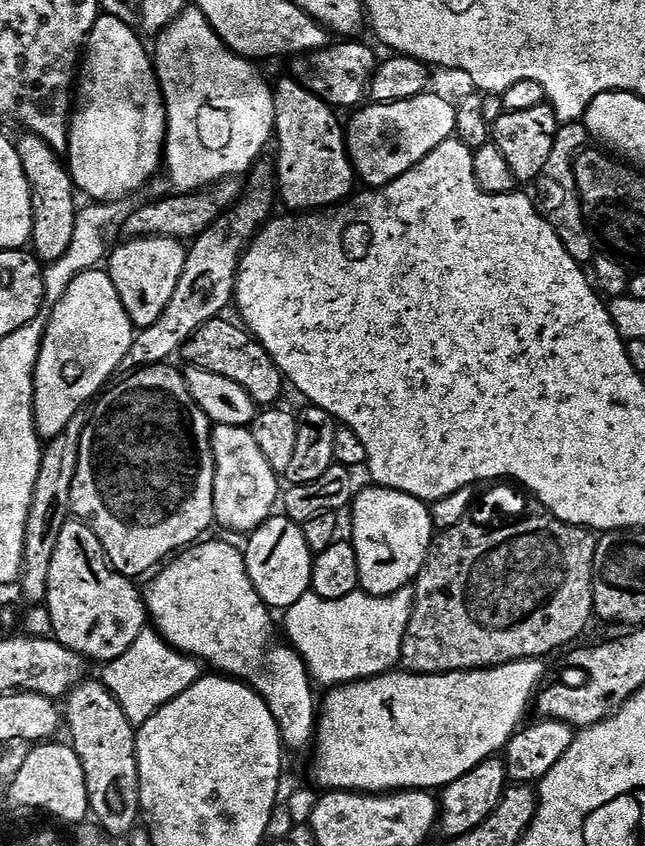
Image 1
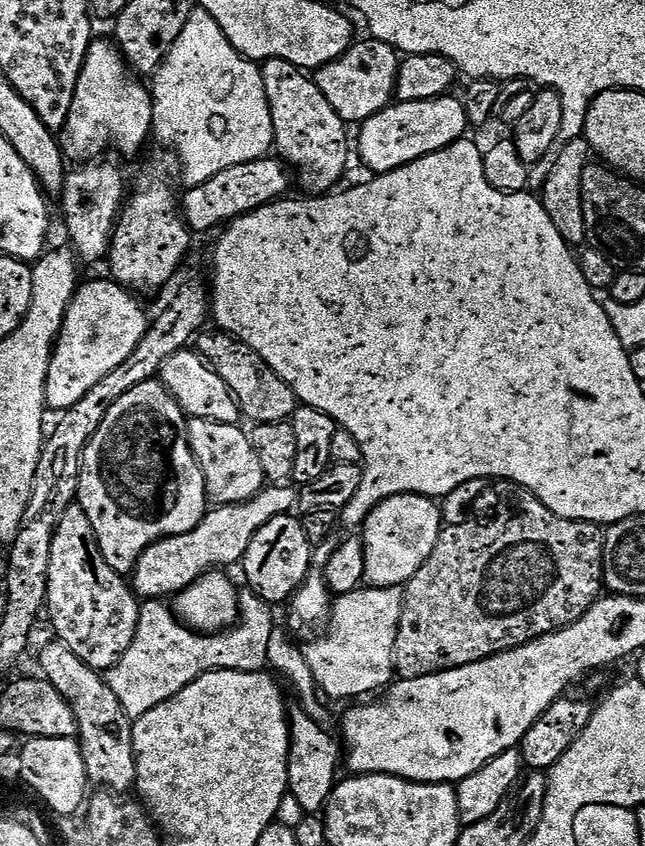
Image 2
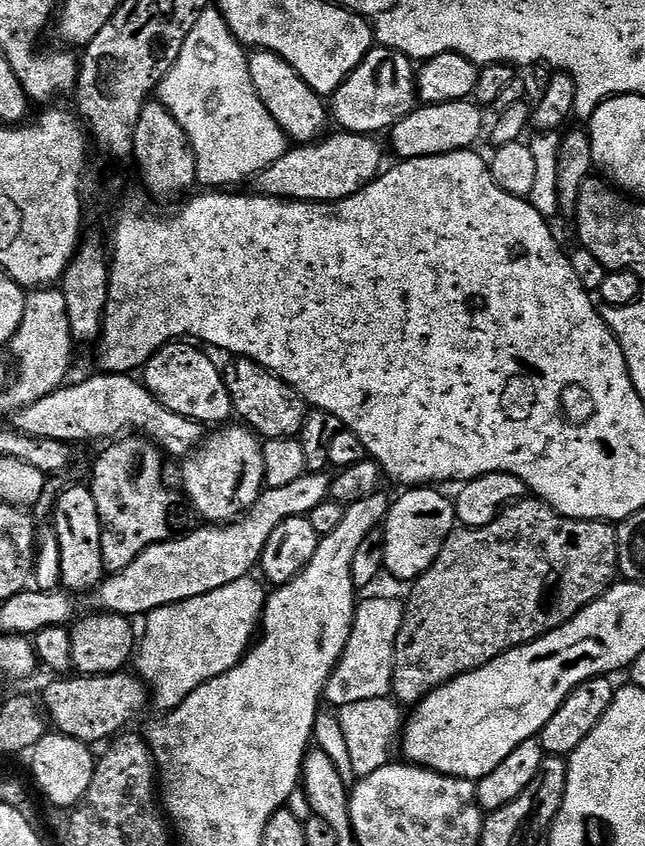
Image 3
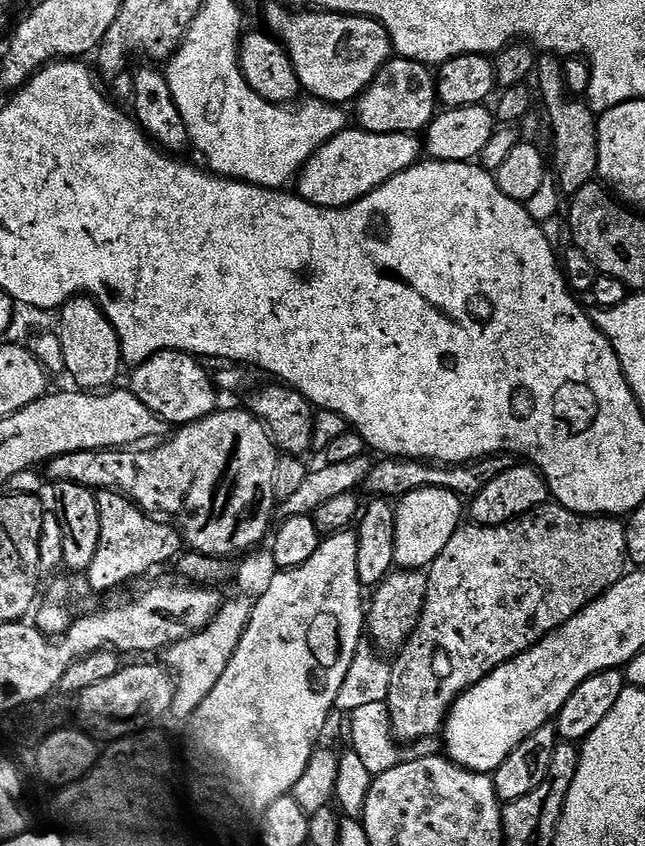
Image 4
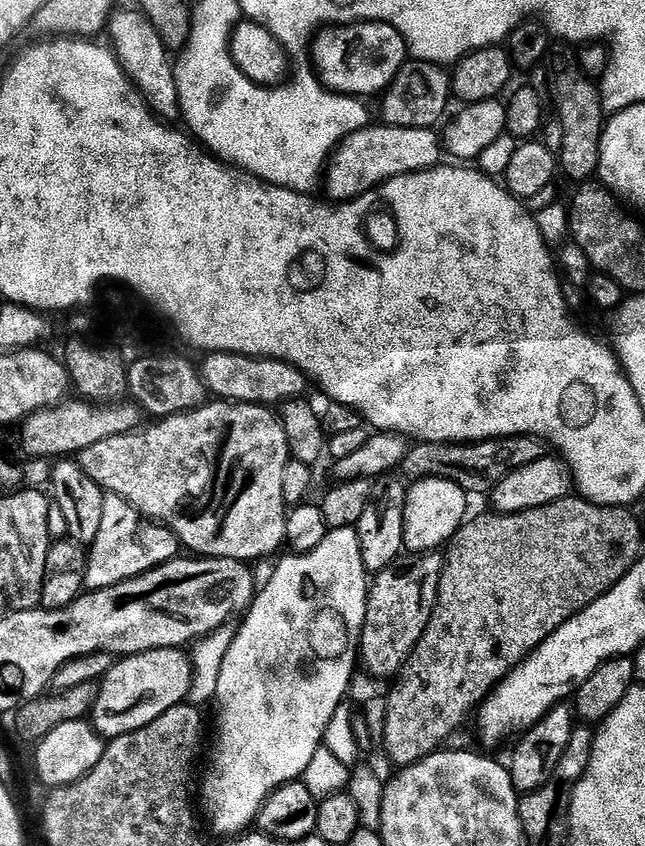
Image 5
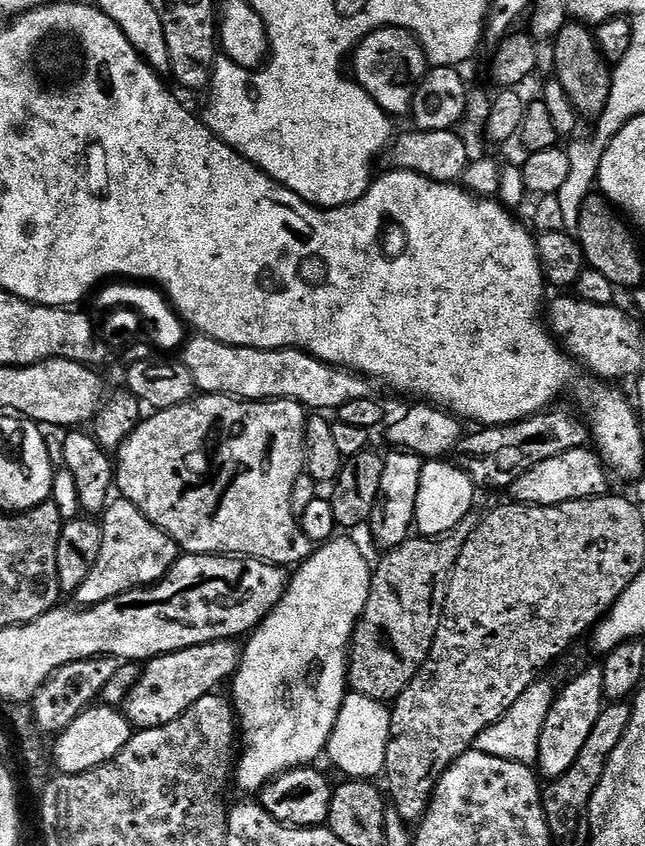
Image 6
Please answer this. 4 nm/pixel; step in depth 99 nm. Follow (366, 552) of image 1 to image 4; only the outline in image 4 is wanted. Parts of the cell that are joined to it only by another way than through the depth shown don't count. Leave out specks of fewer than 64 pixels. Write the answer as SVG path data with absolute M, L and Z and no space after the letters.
M423 488L399 497L395 505L395 563L404 570L424 570L431 566L438 554L446 550L446 542L450 542L457 528L461 527L460 504L461 497L445 488Z

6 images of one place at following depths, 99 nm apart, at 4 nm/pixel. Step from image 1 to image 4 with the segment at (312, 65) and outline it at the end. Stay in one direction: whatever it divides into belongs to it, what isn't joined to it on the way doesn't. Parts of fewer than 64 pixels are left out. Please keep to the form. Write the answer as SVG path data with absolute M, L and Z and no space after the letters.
M389 59L378 75L372 79L368 88L360 93L354 107L356 107L355 123L366 132L423 133L438 111L436 78L433 69L415 60Z

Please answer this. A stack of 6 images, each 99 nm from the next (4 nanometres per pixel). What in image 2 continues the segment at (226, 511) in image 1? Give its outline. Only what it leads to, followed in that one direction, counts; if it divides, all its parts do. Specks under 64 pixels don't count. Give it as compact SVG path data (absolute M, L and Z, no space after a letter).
M209 420L188 421L188 444L192 447L192 453L196 461L200 463L200 469L206 482L208 499L213 505L240 504L254 499L266 487L262 462L258 462L258 454L254 454L252 437L247 431L243 432L240 424L223 424L222 422L210 422Z

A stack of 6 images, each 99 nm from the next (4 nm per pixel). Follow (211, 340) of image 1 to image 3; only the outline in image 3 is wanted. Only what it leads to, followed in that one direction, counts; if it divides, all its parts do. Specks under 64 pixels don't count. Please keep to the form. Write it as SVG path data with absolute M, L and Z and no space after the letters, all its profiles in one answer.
M240 358L235 361L236 369L232 376L227 377L228 389L232 391L232 406L237 417L241 416L243 423L251 428L253 432L259 434L264 440L273 440L274 438L296 438L300 431L304 429L304 420L307 418L310 408L299 394L290 387L285 380L268 368L262 367L256 361L247 358Z

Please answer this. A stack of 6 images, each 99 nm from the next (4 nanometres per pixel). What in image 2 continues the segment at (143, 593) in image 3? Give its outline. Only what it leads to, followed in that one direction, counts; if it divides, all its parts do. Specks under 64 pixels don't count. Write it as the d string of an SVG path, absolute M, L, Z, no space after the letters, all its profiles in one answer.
M283 484L265 487L254 499L246 503L213 507L205 513L202 522L194 530L186 534L168 536L151 544L138 558L131 573L131 587L140 598L158 600L175 597L176 593L192 585L205 573L241 563L252 538L264 524L279 515L291 513L297 504L297 489Z

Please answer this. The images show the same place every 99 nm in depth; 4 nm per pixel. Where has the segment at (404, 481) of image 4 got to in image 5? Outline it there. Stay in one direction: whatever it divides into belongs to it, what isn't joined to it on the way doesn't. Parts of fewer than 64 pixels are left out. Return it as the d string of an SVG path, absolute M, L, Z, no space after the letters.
M499 436L493 440L473 440L471 444L416 442L404 458L402 472L405 477L412 476L413 481L437 476L454 482L466 493L491 494L506 474L514 474L514 470L522 470L522 466L530 466L530 462L538 462L545 455L546 444L539 436Z

